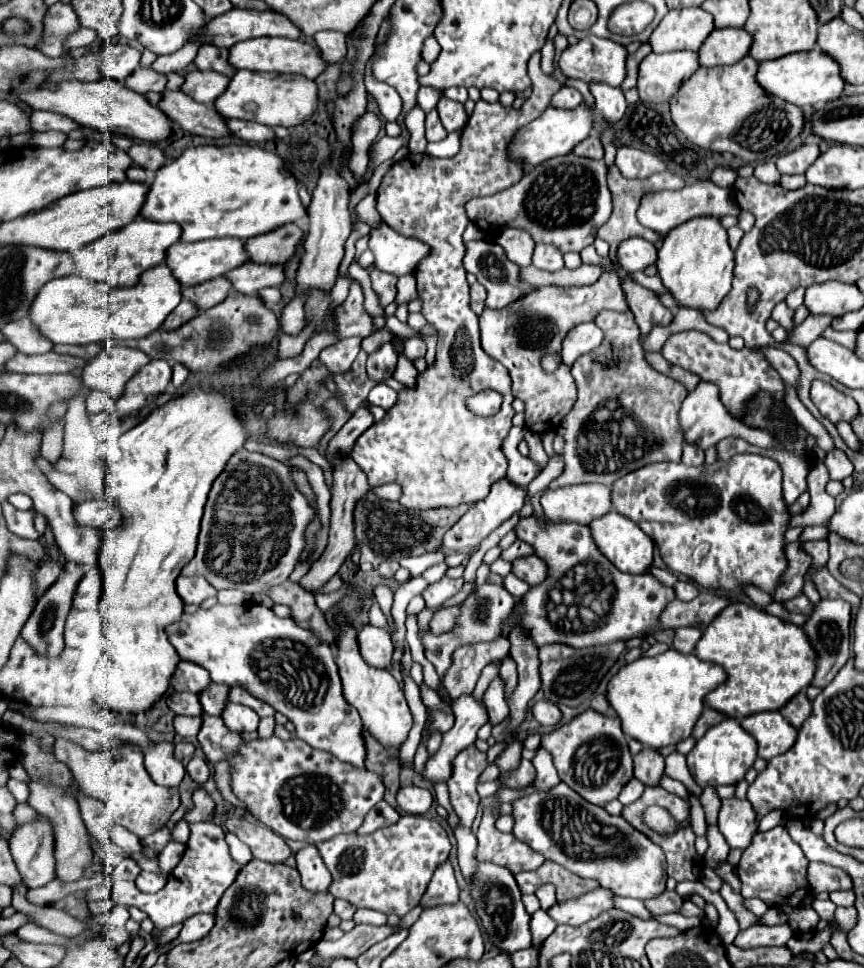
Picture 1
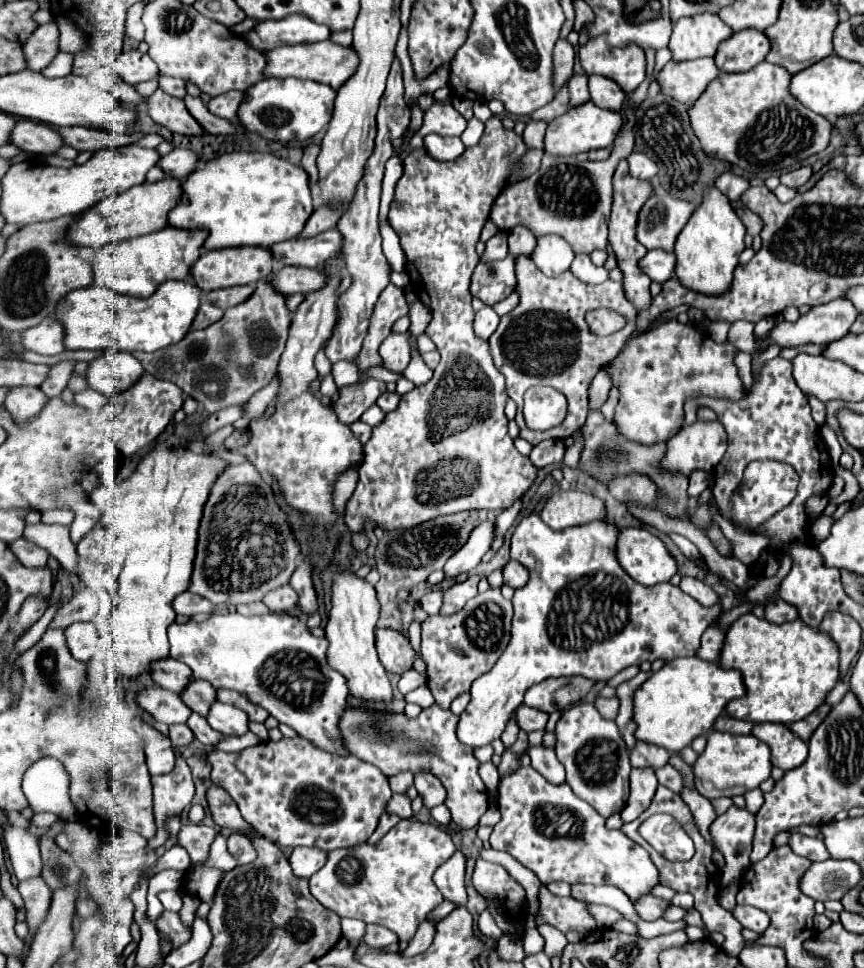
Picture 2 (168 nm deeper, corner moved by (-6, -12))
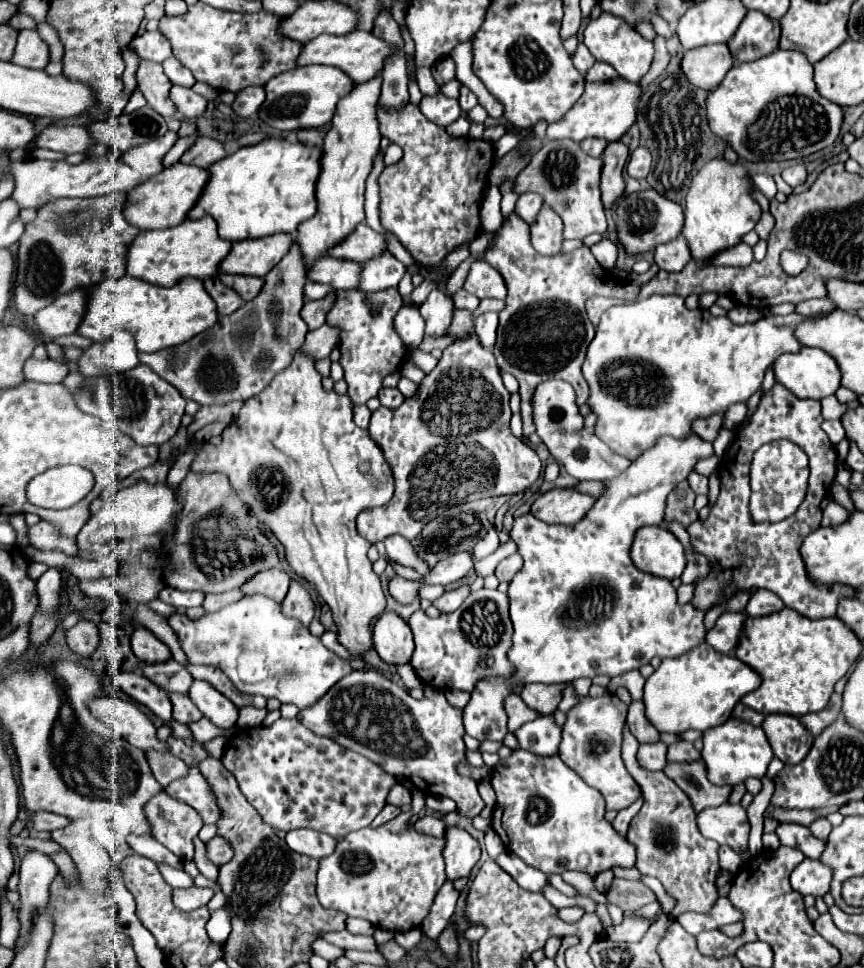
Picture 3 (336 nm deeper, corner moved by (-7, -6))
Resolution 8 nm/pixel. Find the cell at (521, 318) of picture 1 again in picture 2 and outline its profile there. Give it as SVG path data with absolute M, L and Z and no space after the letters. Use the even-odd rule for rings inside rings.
M519 257L515 261L517 269L517 293L521 297L519 305L501 317L497 331L489 337L489 349L495 367L507 379L507 395L517 403L517 425L521 427L521 437L531 445L543 439L565 439L573 431L581 429L589 411L589 387L599 369L615 359L615 353L623 347L623 341L637 329L637 311L625 299L621 283L605 281L601 285L587 285L565 271L559 277L547 277L541 273L529 257ZM593 309L613 309L627 319L627 325L607 337L591 333L585 315ZM547 385L559 389L567 401L567 417L557 425L557 437L545 437L547 431L527 429L523 421L523 395L529 387Z

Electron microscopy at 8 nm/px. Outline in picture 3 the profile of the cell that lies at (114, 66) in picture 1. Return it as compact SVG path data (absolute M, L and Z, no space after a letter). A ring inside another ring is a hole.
M158 29L146 31L144 35L134 37L130 47L138 53L138 57L150 59L150 61L156 61L156 63L162 63L164 59L168 59L172 55L168 39L164 39L164 35Z

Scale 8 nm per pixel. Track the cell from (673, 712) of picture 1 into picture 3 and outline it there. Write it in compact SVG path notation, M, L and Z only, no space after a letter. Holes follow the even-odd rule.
M700 643L688 655L664 659L662 665L646 679L644 705L646 717L658 731L680 733L686 729L706 731L728 721L734 705L760 687L762 679L752 667L732 655L718 653L708 643Z

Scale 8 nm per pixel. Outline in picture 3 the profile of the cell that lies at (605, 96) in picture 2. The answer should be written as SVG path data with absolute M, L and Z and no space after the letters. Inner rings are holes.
M596 61L594 67L588 69L588 75L586 75L586 79L592 79L592 81L608 81L614 77L616 77L614 67L608 67L608 63L600 63L600 61Z

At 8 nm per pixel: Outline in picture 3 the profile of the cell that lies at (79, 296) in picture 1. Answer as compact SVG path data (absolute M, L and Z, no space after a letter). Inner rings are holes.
M124 275L120 279L106 279L90 287L86 317L80 323L78 333L92 341L104 341L110 339L118 329L126 329L134 333L138 351L154 353L160 349L186 343L188 339L216 325L216 321L218 321L216 303L206 293L200 279L186 277L178 285L166 289Z

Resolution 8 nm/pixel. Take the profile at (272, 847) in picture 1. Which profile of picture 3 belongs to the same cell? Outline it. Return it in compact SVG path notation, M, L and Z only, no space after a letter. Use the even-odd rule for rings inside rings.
M216 835L214 839L210 839L210 841L206 843L206 855L208 855L208 859L210 859L216 867L220 867L220 865L228 863L234 853L232 853L232 847L228 845L228 841L222 839L220 835Z

